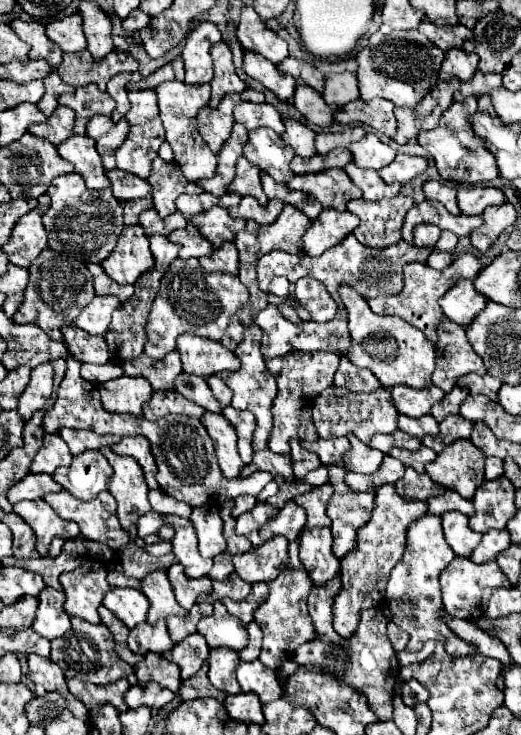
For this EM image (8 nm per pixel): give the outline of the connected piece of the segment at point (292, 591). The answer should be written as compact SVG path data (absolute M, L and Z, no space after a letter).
M299 538L289 542L287 570L283 570L283 574L279 574L279 578L267 582L267 586L269 586L269 596L259 606L259 610L255 610L255 622L265 634L259 660L265 666L275 670L281 662L285 662L287 658L293 656L293 652L299 644L303 644L305 640L311 640L315 636L315 628L313 628L311 616L307 612L307 596L313 588L313 582L309 580L309 574L299 560Z

